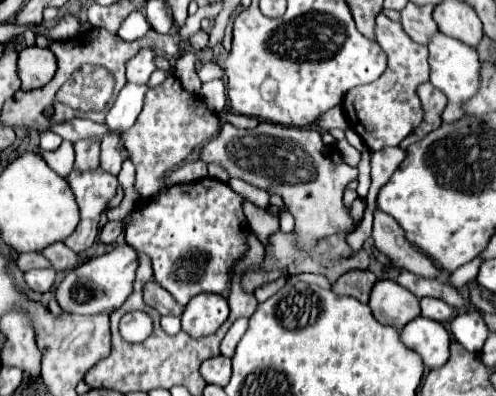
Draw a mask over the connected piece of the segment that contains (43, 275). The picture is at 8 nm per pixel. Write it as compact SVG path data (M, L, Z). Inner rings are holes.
M31 269L25 273L25 283L37 293L47 293L53 287L55 277L57 277L55 269Z

